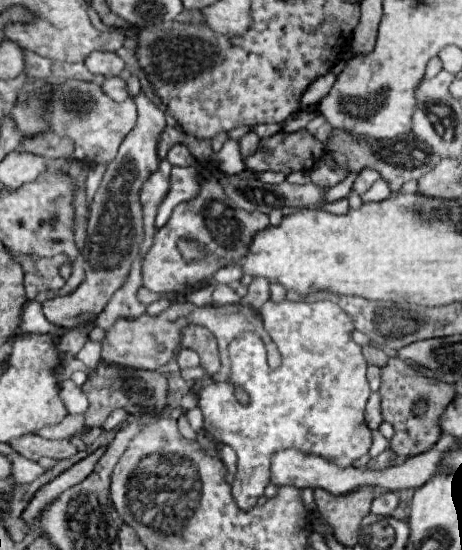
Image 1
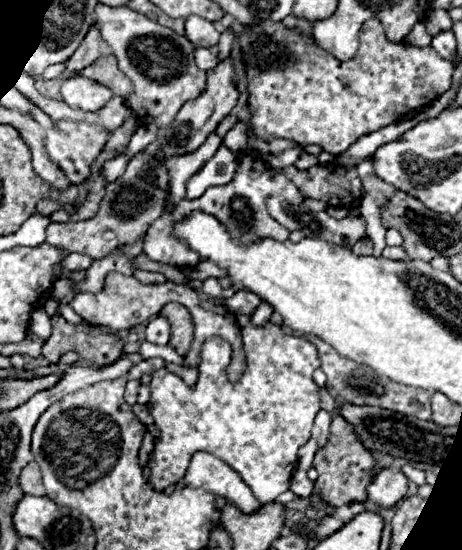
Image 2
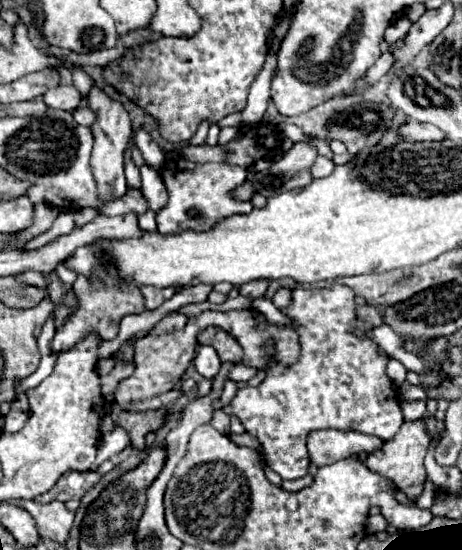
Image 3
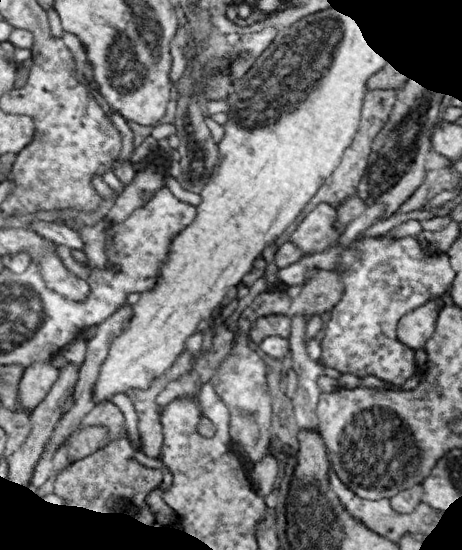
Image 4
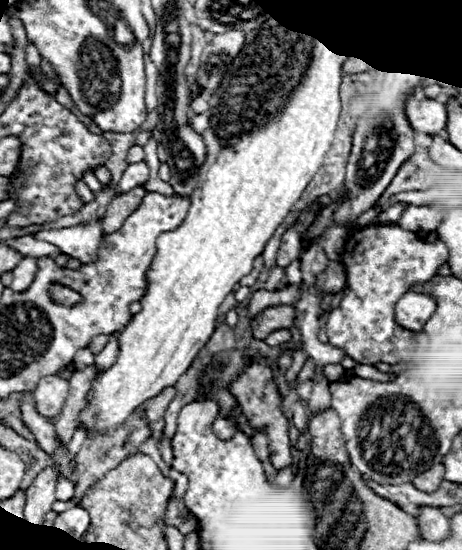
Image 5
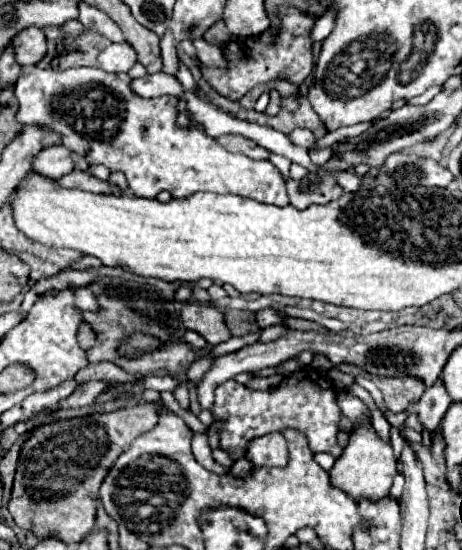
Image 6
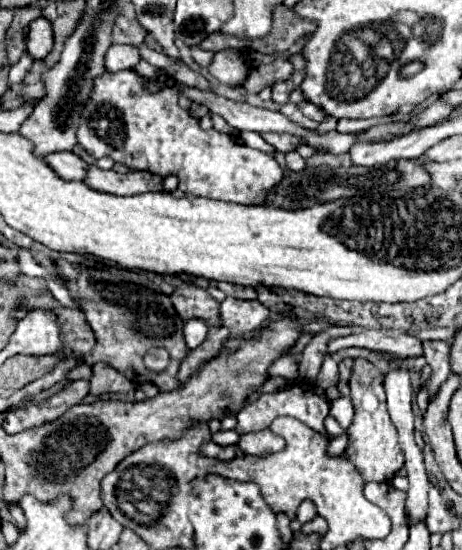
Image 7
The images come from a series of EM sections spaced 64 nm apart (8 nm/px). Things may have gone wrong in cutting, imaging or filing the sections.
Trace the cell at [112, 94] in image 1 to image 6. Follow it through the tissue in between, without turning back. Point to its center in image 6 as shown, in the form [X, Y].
[163, 85]

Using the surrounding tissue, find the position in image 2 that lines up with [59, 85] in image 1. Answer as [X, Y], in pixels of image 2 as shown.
[148, 32]

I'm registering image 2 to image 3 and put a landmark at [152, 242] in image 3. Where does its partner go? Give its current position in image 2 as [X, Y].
[188, 201]

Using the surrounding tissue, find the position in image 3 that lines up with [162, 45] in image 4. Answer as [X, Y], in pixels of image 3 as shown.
[346, 65]

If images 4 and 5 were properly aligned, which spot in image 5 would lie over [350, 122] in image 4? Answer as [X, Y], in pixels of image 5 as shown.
[333, 111]

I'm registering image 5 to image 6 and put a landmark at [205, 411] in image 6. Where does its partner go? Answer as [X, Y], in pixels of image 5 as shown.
[344, 355]

